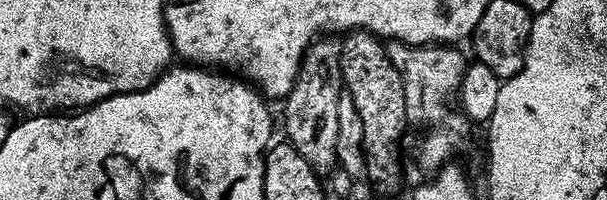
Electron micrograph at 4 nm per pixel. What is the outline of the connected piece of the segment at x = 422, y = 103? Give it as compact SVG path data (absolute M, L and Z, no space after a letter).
M391 41L386 44L386 49L397 73L401 73L408 120L412 124L424 123L428 127L423 148L419 151L419 163L428 173L434 173L455 157L467 143L469 120L456 108L456 112L451 108L451 95L453 99L457 88L463 84L463 74L467 71L469 59L466 59L455 45L415 47L411 43Z

